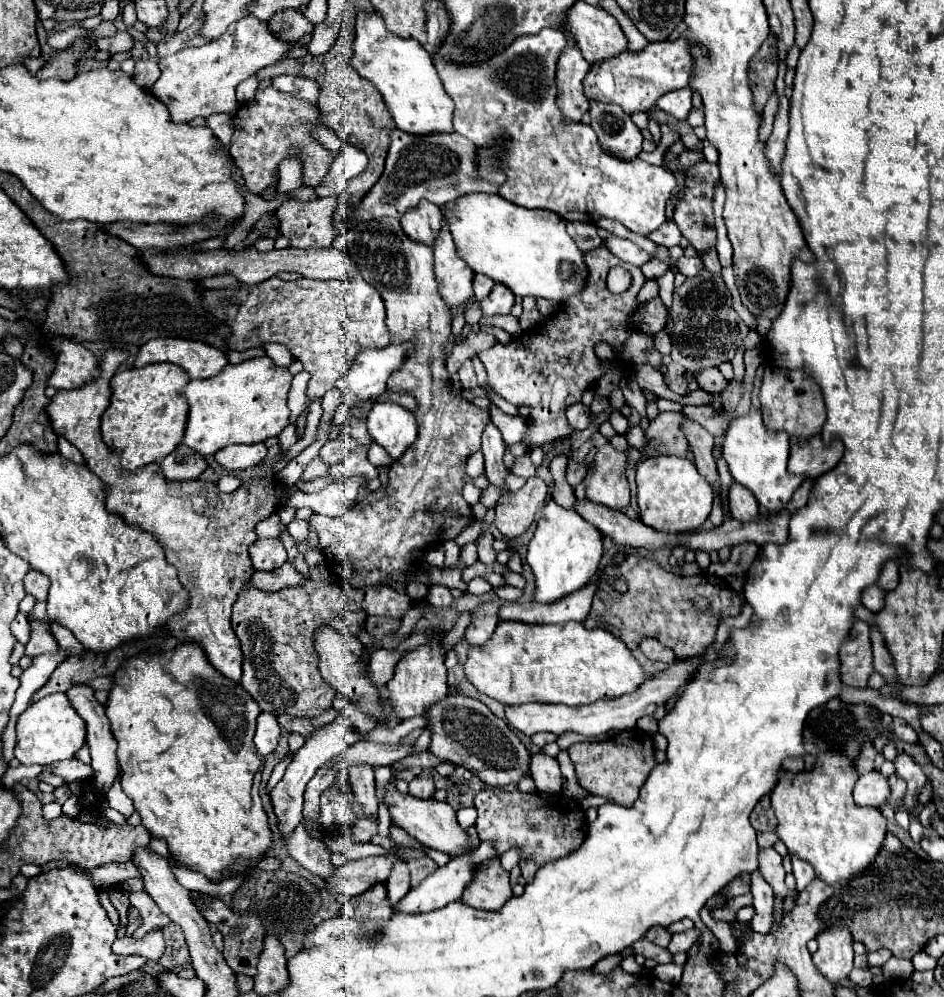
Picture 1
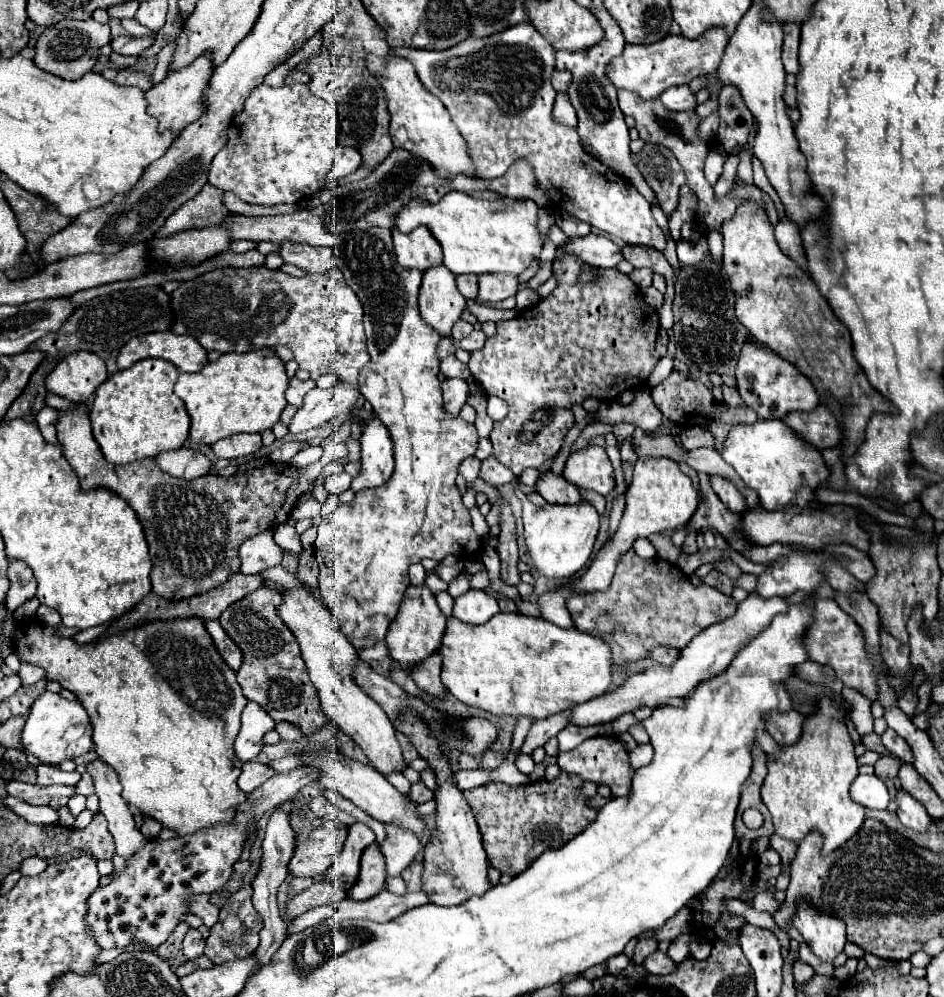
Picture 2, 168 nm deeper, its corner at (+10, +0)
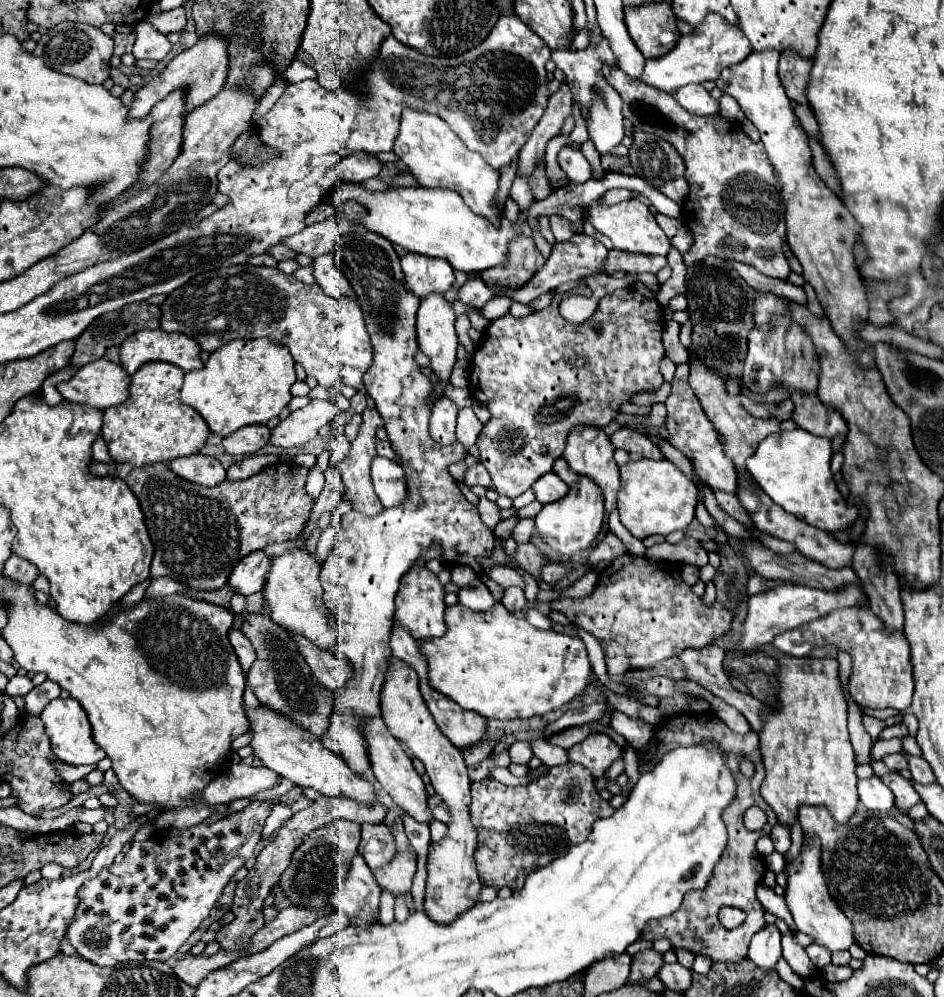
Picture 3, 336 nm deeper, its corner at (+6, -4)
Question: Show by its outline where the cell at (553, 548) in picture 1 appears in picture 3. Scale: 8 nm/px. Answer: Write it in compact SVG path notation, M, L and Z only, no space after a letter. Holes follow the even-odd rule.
M581 477L579 483L571 487L565 499L543 505L543 509L535 517L535 529L549 549L553 549L563 557L573 557L583 549L589 549L591 543L597 539L603 525L603 513L605 509L603 509L601 493L597 491L597 487L593 487L593 483Z

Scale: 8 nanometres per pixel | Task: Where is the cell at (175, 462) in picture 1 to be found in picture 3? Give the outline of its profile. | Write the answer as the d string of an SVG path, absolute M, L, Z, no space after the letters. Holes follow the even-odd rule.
M201 453L187 455L187 457L177 457L177 459L169 461L167 467L175 475L179 475L187 481L205 485L205 487L213 487L213 485L217 485L225 479L223 465L215 457L207 457L207 455L201 455Z

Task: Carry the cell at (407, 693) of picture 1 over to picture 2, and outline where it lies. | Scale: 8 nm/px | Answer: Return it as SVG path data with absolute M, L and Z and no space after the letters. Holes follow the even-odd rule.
M409 585L405 599L401 599L401 607L397 617L391 621L385 643L389 647L391 657L405 669L409 671L413 663L419 663L421 659L429 657L435 653L441 645L443 631L447 627L447 617L441 613L435 595L429 591L427 585Z

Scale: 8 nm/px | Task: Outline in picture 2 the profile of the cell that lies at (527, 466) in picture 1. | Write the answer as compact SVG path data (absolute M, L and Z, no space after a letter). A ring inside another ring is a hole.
M487 457L485 461L481 461L479 479L485 481L485 483L489 483L489 485L499 487L499 485L515 481L515 475L505 465L501 465L495 457Z

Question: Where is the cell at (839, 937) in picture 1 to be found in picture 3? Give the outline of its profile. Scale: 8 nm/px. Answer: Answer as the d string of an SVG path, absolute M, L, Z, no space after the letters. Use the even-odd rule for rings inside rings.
M803 841L803 849L799 857L795 857L791 865L787 865L787 875L789 875L789 885L785 891L785 899L787 899L787 907L793 913L797 931L807 933L817 945L825 947L829 953L849 949L855 943L853 925L843 915L843 911L831 901L831 895L825 887L825 879L821 875L817 847L805 847L805 841Z

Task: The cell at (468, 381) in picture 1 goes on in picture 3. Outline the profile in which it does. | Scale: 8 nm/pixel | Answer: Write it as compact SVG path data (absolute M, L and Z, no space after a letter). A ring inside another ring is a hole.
M441 397L433 405L429 431L433 431L435 439L439 439L439 443L453 443L457 413L459 413L459 407L449 397Z

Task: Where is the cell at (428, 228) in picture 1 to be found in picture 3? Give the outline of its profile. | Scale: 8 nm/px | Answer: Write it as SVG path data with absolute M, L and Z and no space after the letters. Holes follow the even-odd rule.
M405 253L401 257L401 269L405 273L407 285L421 299L433 291L445 293L455 281L453 269L447 259L427 257L419 253Z

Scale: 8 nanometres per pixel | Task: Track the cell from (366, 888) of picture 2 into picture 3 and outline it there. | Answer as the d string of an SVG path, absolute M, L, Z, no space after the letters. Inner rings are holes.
M363 823L361 825L363 837L361 837L361 845L359 845L359 853L363 855L363 859L367 861L369 869L375 873L381 867L385 867L387 863L393 861L397 849L395 849L395 839L393 833L387 825L369 825Z

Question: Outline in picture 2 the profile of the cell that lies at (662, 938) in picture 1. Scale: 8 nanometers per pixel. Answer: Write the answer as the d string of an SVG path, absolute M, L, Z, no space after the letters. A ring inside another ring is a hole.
M639 939L635 945L635 953L633 953L633 963L641 965L643 959L649 957L649 953L657 951L657 941L655 939Z

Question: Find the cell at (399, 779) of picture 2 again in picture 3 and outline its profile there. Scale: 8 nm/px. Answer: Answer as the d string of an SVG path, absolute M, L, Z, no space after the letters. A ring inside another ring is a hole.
M383 891L381 893L381 905L379 905L379 913L381 913L381 923L391 923L394 921L394 905L395 899L391 897L391 891Z

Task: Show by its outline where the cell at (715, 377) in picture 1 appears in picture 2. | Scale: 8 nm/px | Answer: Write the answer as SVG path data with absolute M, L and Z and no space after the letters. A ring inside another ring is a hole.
M722 385L722 393L723 401L729 407L740 407L744 405L744 402L736 389L729 388L726 385Z

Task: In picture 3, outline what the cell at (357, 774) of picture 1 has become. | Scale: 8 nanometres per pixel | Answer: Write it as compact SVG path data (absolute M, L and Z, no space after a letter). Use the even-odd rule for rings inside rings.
M355 855L347 877L337 887L337 891L331 893L331 903L351 915L353 925L371 925L373 915L379 909L379 895L381 887L375 883L365 859Z

